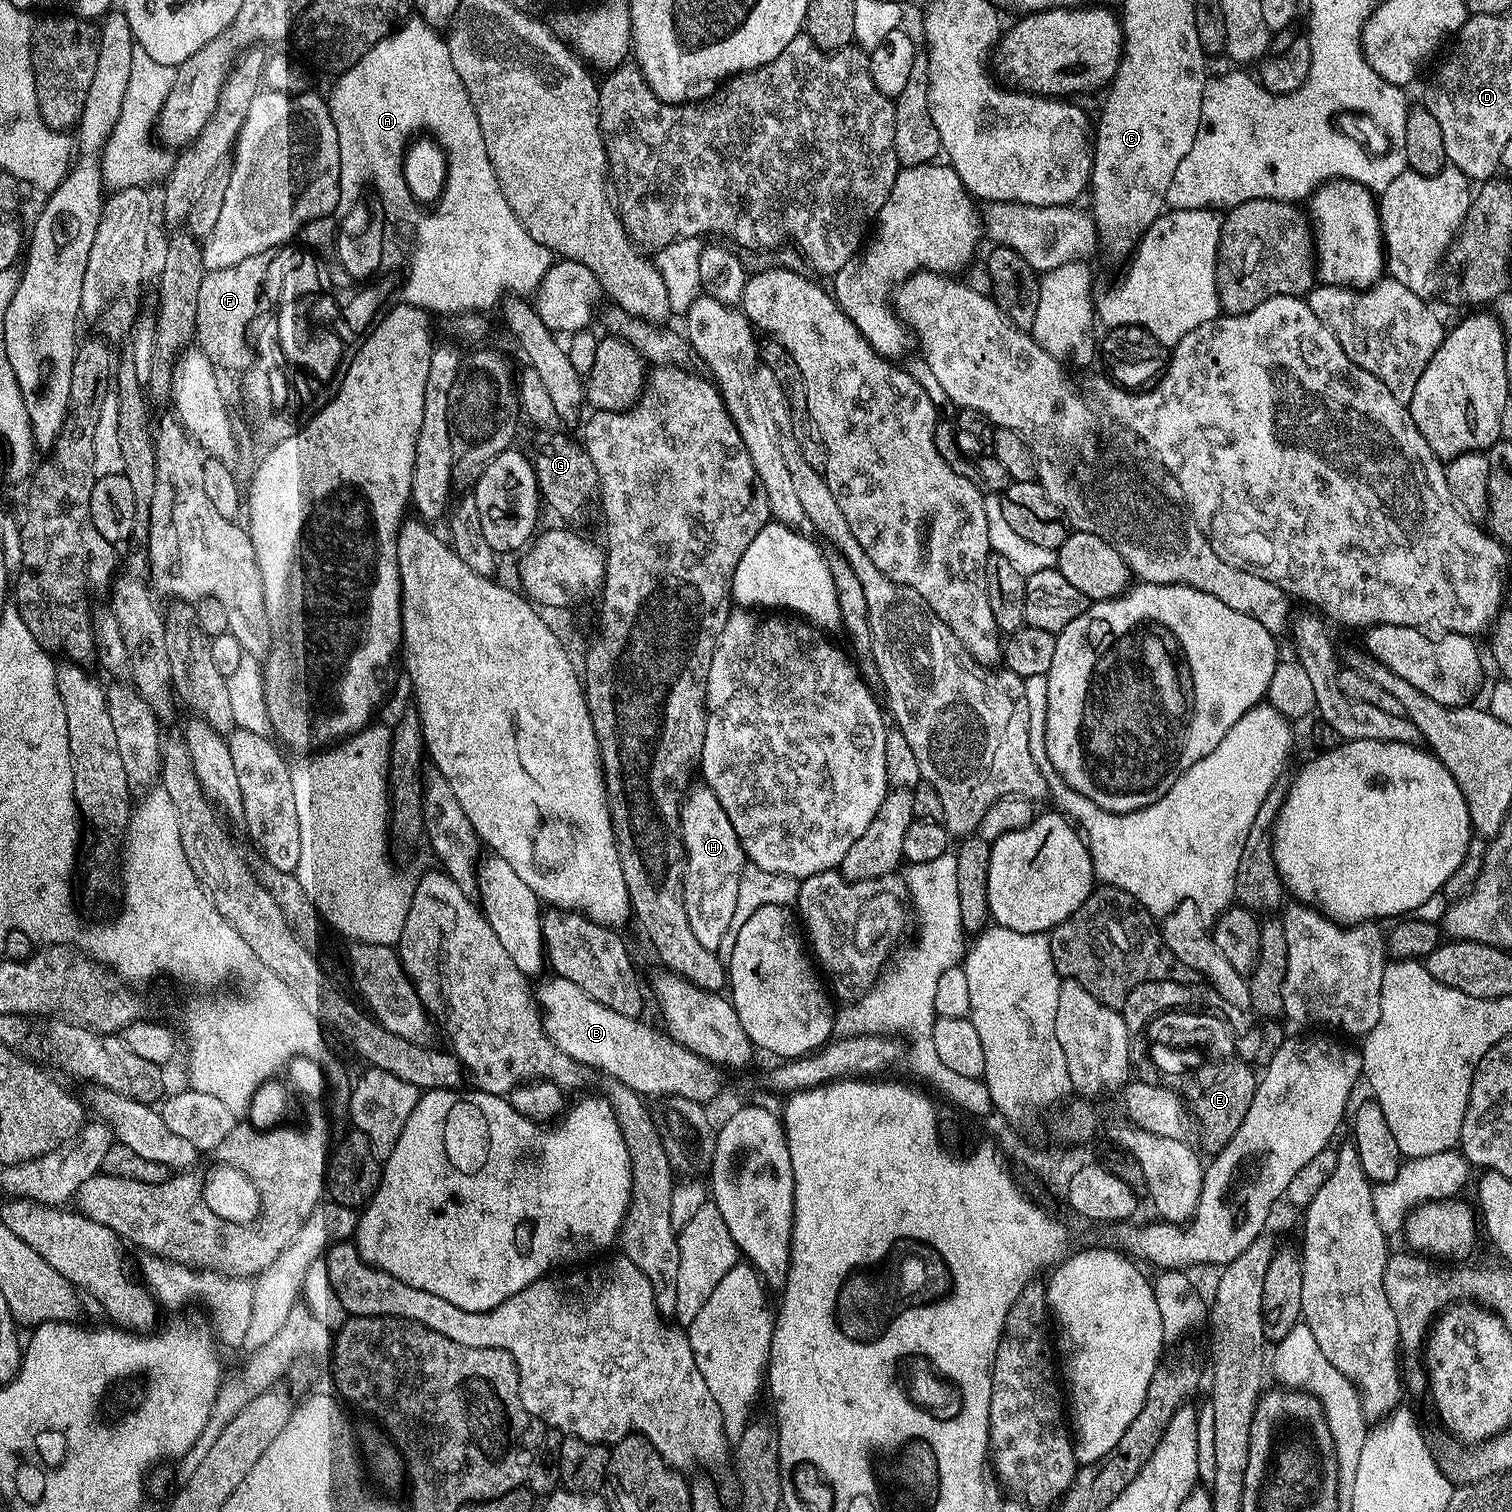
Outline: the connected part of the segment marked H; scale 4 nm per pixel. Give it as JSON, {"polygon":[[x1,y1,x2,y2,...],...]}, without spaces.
{"polygon":[[693,787,680,806,680,834,684,837,684,849,688,855,684,871,684,901,690,928,698,942,702,942,706,950,719,953,722,938,726,938,726,930,730,930,730,922,736,920,738,882,746,867,746,857,726,810,722,810,722,802,718,802,708,787,699,787]]}

